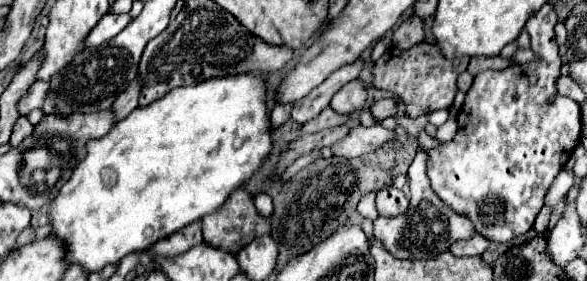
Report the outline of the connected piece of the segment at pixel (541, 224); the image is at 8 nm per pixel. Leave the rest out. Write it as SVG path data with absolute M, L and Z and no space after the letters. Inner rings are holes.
M545 206L541 212L539 212L539 216L537 216L537 220L535 220L535 224L533 224L533 230L537 232L537 236L547 236L547 228L549 228L549 216L551 216L551 210Z

